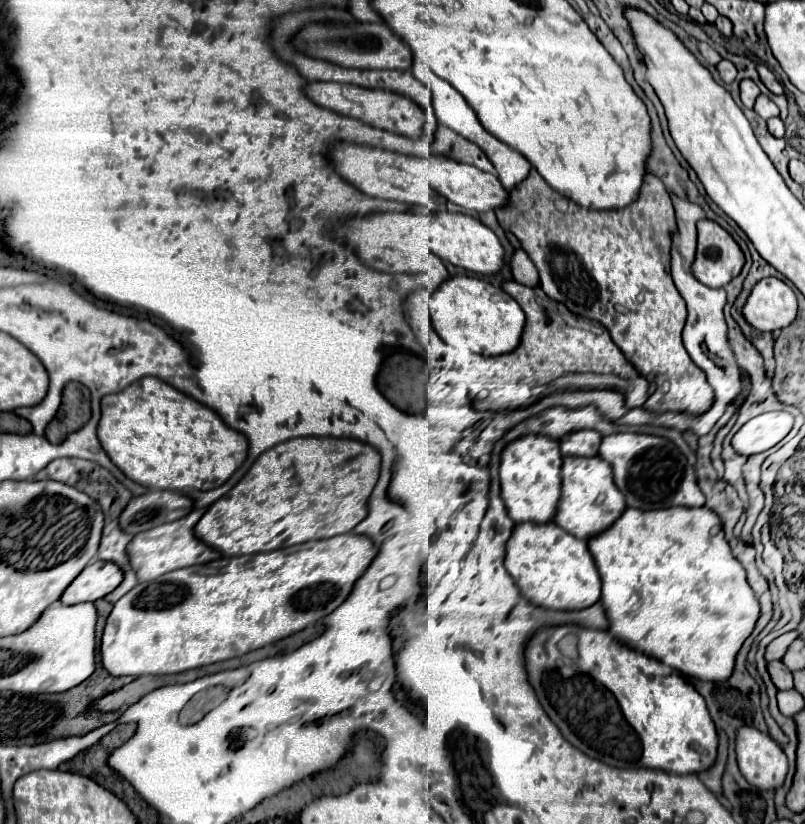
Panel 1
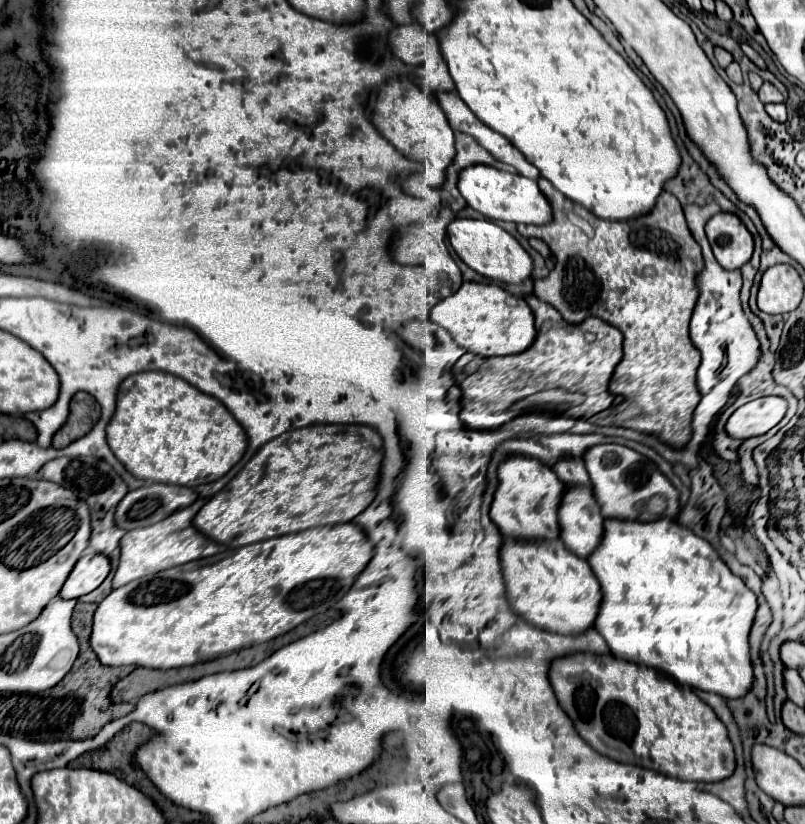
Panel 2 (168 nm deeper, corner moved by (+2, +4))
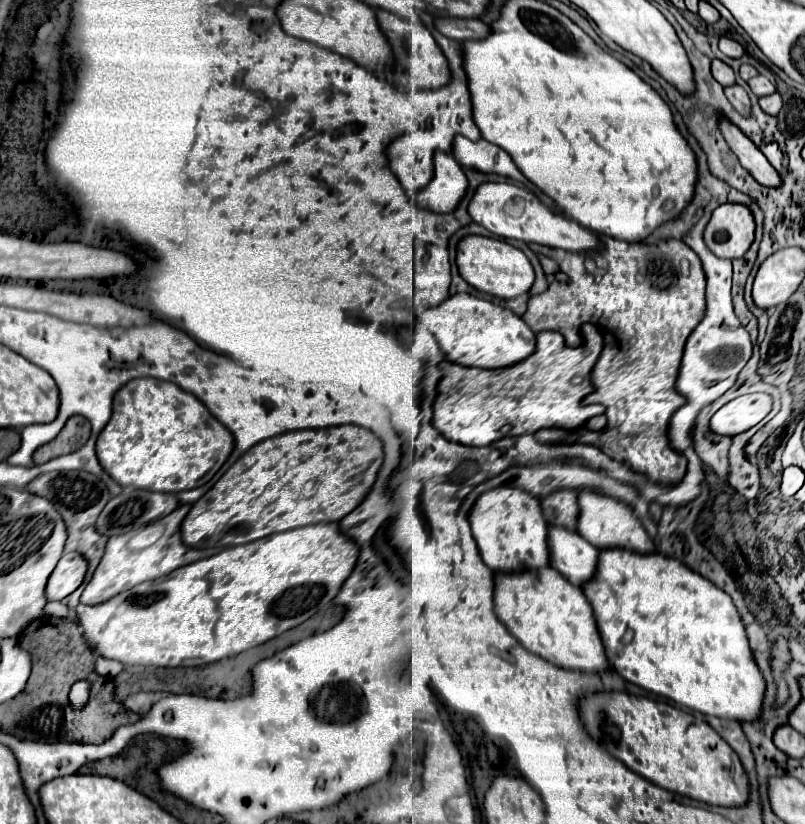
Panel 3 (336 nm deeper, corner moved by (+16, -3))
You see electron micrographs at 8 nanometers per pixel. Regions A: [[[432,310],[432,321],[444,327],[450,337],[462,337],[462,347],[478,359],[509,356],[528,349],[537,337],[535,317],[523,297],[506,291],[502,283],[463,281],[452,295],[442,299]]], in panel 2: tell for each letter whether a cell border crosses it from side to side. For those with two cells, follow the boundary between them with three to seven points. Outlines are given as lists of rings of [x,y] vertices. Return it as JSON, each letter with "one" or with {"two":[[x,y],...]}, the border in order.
{"A":"one"}

